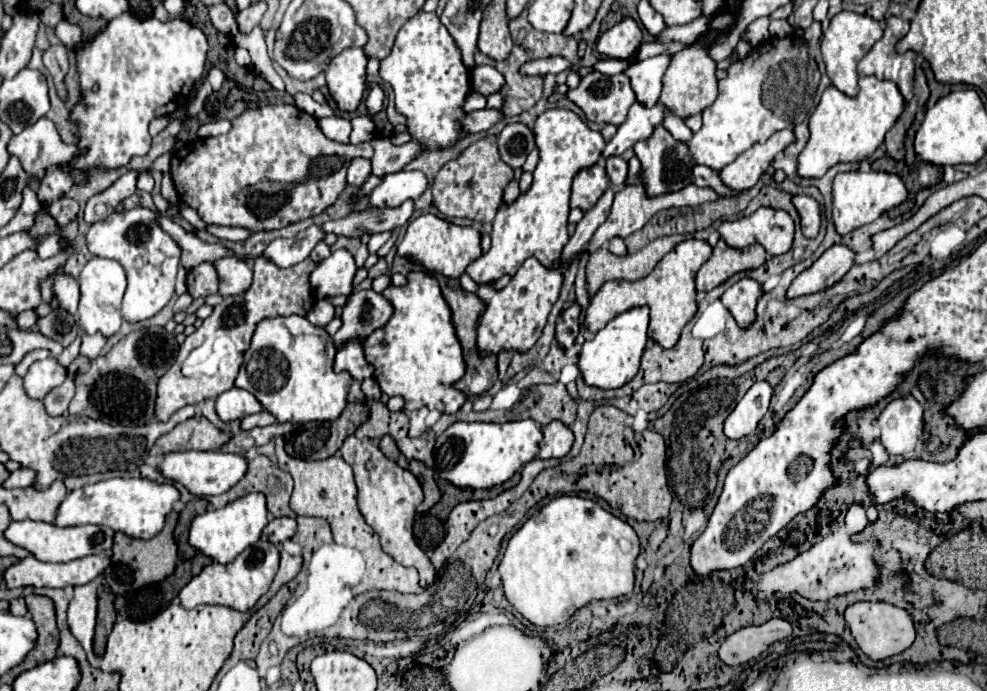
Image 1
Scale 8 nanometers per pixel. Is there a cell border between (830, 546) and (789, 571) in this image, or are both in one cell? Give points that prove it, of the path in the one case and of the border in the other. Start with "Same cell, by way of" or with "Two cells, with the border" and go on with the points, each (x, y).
Same cell, by way of (810, 560)

